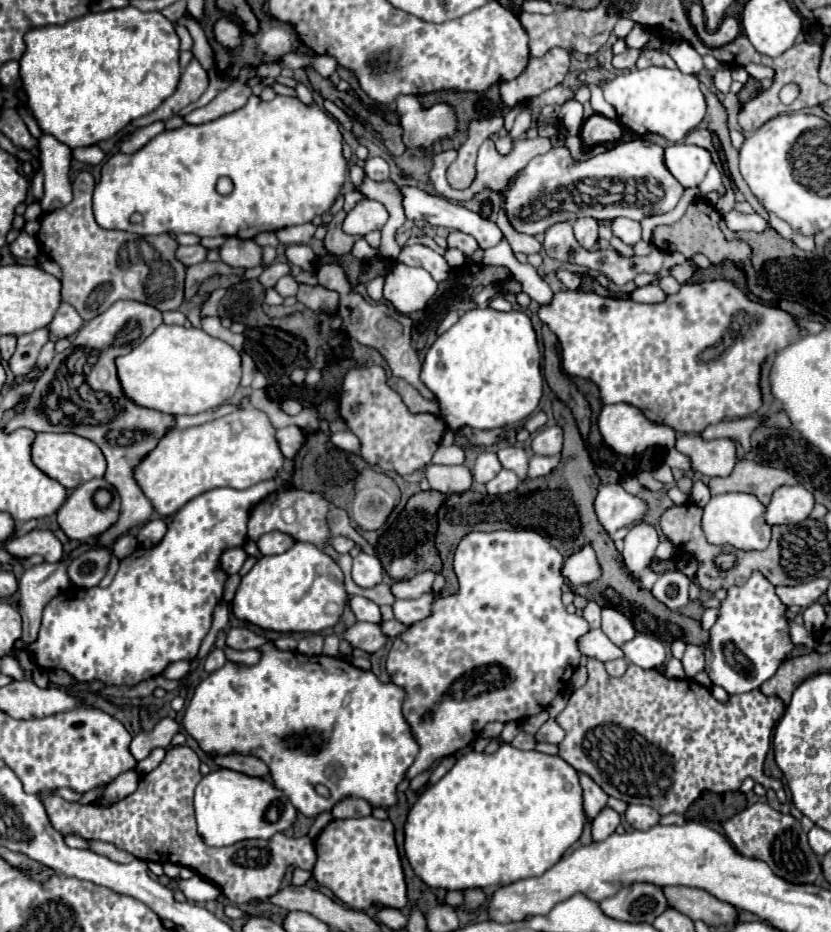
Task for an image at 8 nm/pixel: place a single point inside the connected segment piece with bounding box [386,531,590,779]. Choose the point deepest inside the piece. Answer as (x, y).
(501, 649)

